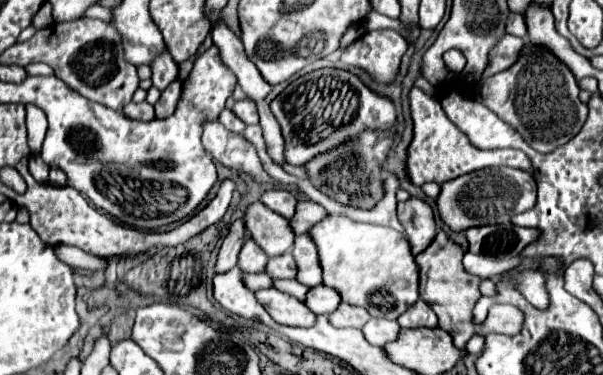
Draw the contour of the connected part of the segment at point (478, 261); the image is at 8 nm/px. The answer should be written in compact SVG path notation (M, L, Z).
M466 253L464 255L464 269L478 277L492 277L500 271L508 271L521 262L520 256L504 257L504 259L486 259L482 255Z

